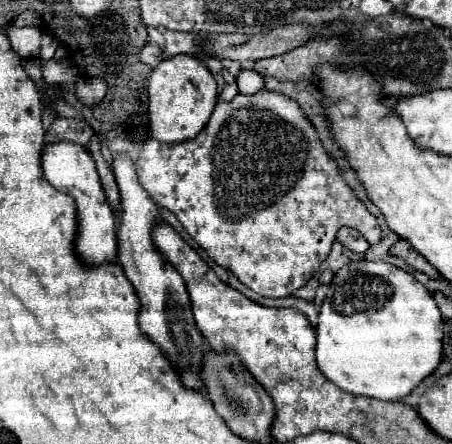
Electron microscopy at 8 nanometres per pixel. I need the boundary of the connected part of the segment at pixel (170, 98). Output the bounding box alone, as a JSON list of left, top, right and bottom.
[147,55,217,143]

